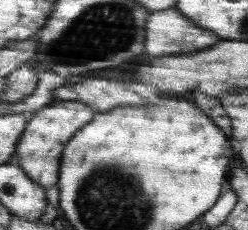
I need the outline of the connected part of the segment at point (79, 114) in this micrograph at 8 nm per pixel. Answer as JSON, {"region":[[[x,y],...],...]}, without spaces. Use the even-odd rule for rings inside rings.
{"region":[[[63,101],[63,103],[47,105],[47,107],[43,107],[43,109],[34,112],[33,123],[28,124],[28,129],[24,132],[20,143],[17,143],[16,146],[17,161],[20,167],[26,172],[26,175],[35,180],[37,184],[41,184],[41,186],[51,187],[57,184],[60,179],[60,167],[65,146],[85,126],[88,126],[87,123],[93,119],[93,115],[95,115],[95,109],[90,107],[90,105],[85,105],[85,103],[79,103],[79,101]]]}

